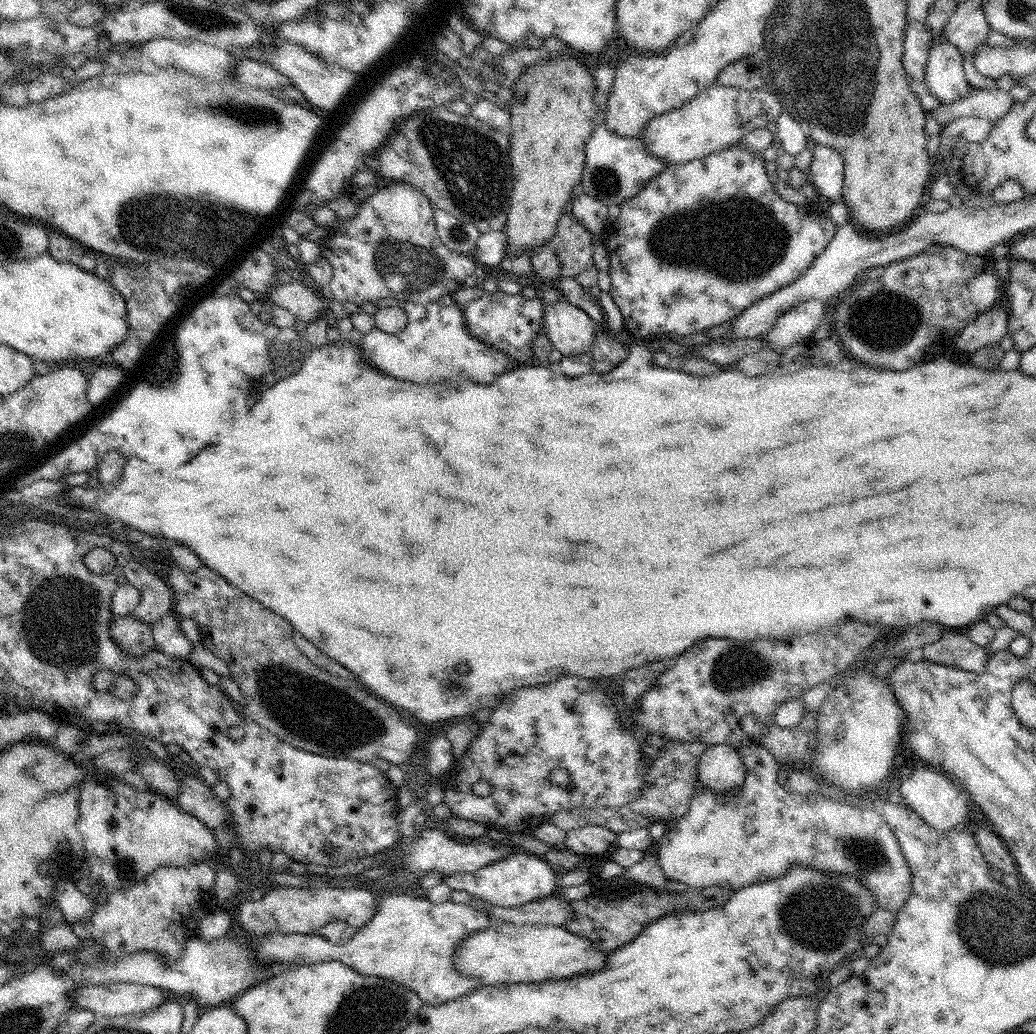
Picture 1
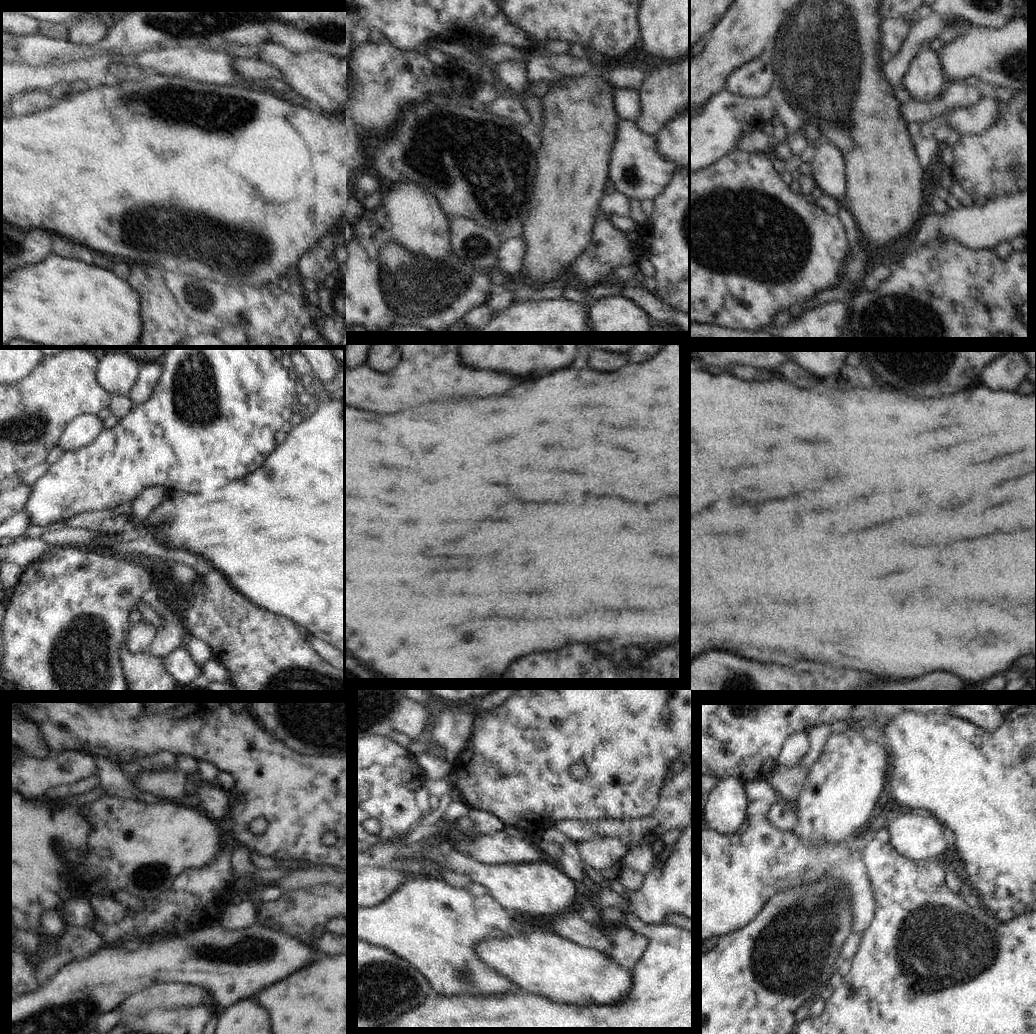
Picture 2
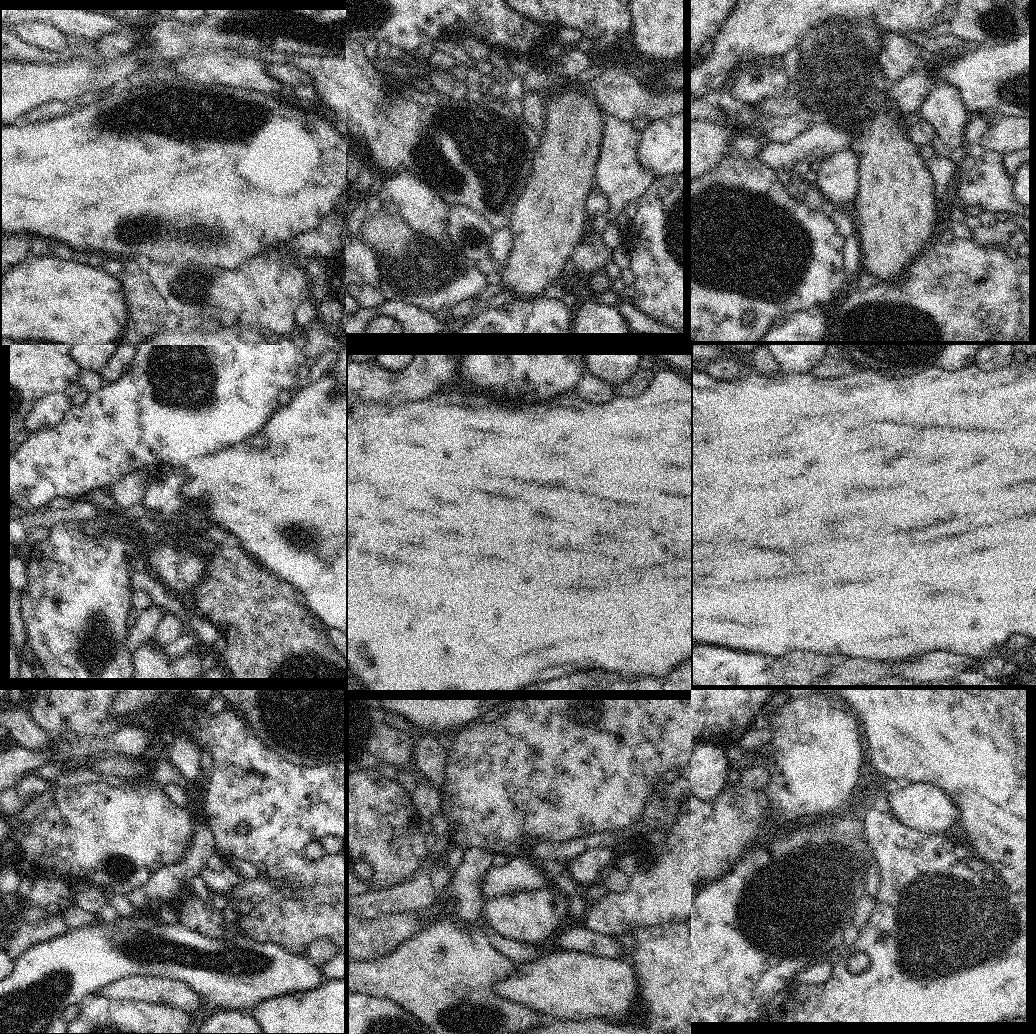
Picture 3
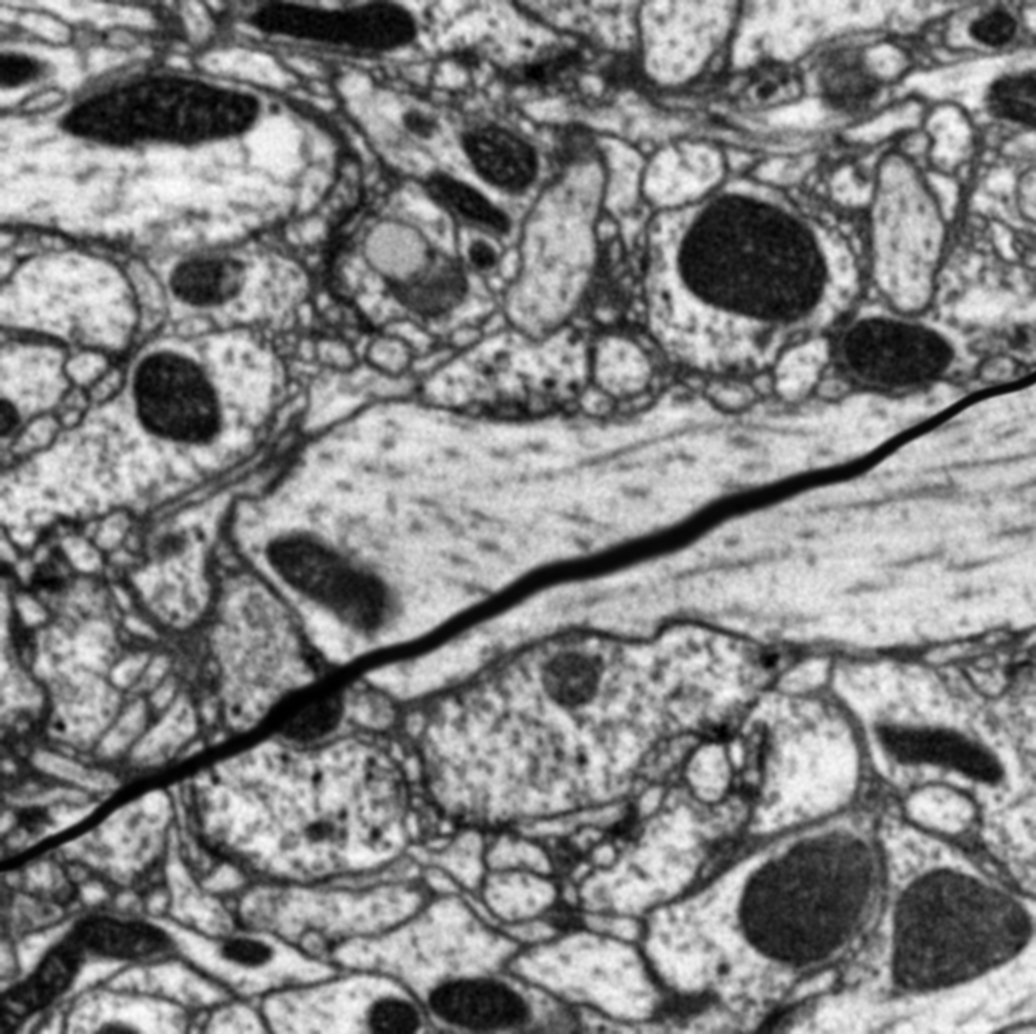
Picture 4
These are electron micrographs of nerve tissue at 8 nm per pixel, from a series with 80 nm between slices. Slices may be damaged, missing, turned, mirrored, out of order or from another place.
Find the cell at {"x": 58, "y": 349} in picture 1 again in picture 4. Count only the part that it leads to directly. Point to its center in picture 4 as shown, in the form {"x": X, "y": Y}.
{"x": 84, "y": 302}

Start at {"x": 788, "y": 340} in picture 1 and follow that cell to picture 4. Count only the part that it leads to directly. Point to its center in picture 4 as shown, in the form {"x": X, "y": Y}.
{"x": 799, "y": 370}

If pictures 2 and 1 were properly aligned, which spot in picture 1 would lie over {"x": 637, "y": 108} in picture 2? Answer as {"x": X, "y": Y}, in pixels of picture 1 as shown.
{"x": 610, "y": 105}

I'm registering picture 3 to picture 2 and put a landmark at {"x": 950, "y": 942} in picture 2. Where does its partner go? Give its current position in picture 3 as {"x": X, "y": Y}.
{"x": 964, "y": 921}

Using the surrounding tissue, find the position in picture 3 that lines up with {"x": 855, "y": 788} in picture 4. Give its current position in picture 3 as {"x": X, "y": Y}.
{"x": 849, "y": 785}

